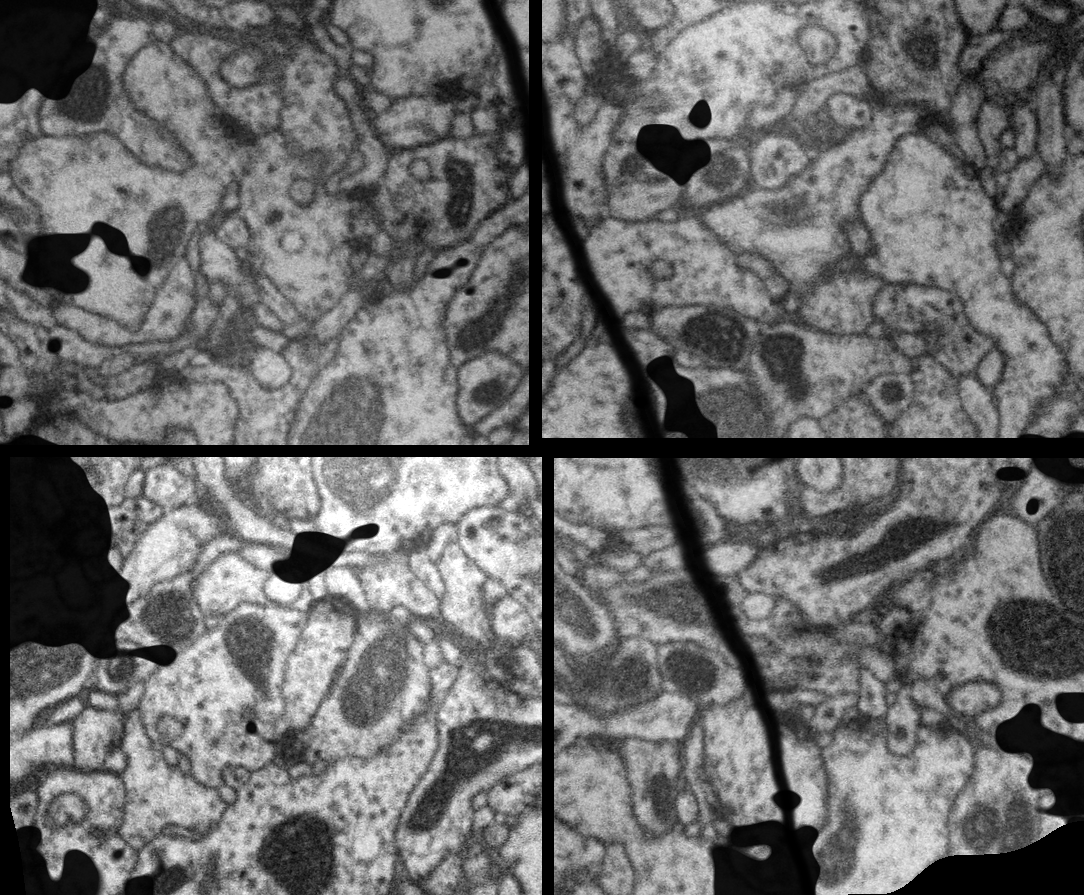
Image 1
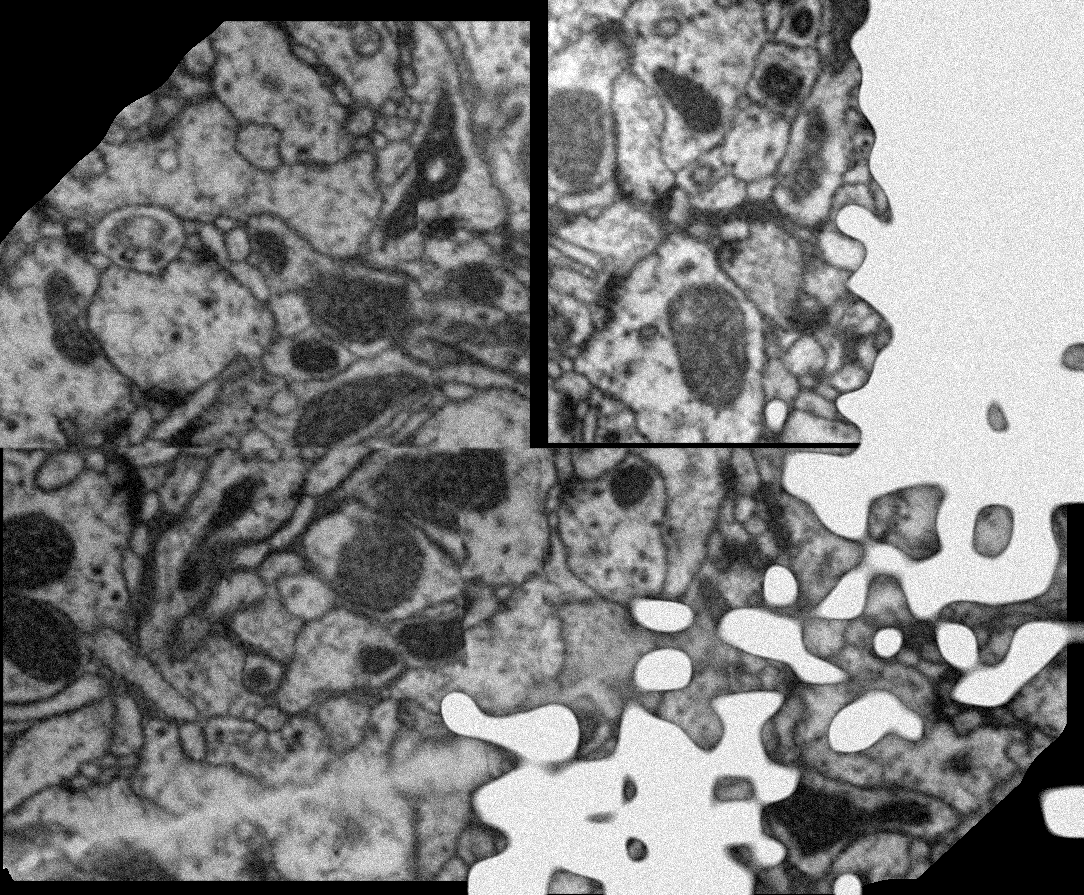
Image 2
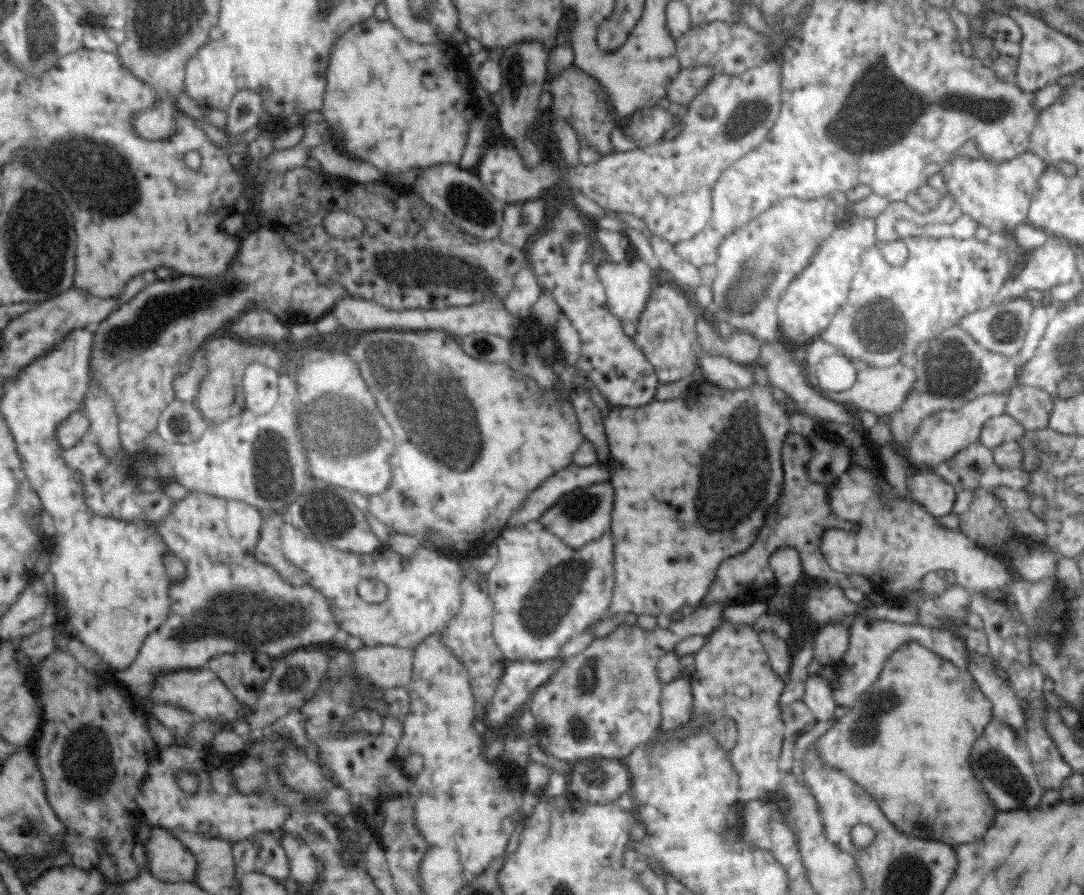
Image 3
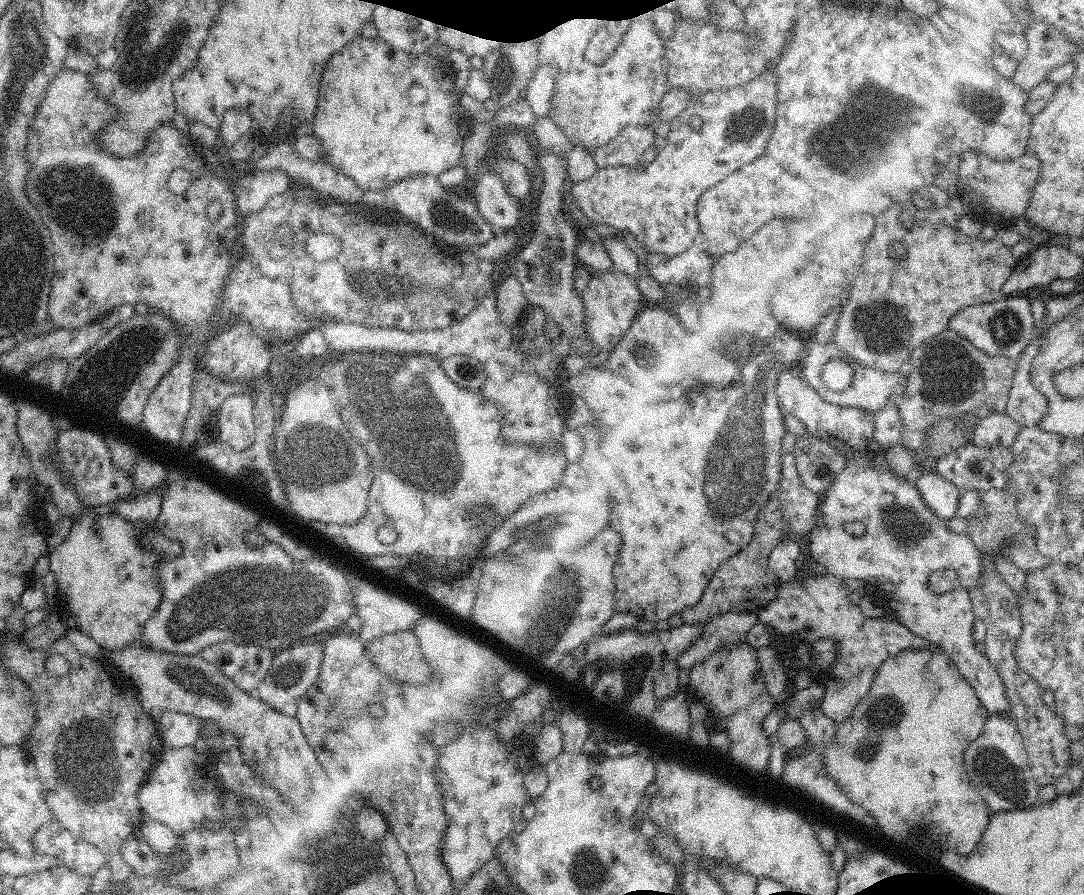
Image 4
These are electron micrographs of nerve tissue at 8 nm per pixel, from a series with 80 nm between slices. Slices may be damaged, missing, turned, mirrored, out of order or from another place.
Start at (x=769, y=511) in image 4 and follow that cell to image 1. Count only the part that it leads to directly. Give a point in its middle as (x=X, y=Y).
(x=282, y=473)

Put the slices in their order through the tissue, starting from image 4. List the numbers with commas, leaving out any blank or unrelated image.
4, 3, 1, 2

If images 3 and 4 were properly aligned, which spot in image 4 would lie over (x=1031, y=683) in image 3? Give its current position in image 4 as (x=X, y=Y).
(x=1031, y=687)

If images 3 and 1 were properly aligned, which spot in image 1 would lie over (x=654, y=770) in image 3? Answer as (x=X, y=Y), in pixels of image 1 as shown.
(x=368, y=146)

